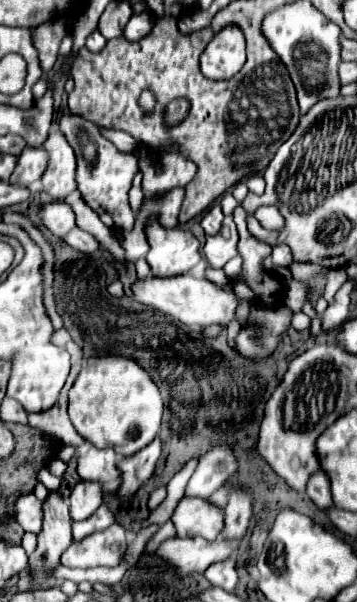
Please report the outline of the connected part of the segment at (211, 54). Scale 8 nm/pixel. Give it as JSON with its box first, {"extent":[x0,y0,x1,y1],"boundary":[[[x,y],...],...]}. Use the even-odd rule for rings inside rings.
{"extent":[200,24,246,80],"boundary":[[[228,24],[206,46],[200,56],[200,70],[210,80],[228,80],[246,60],[246,42],[240,26]]]}

